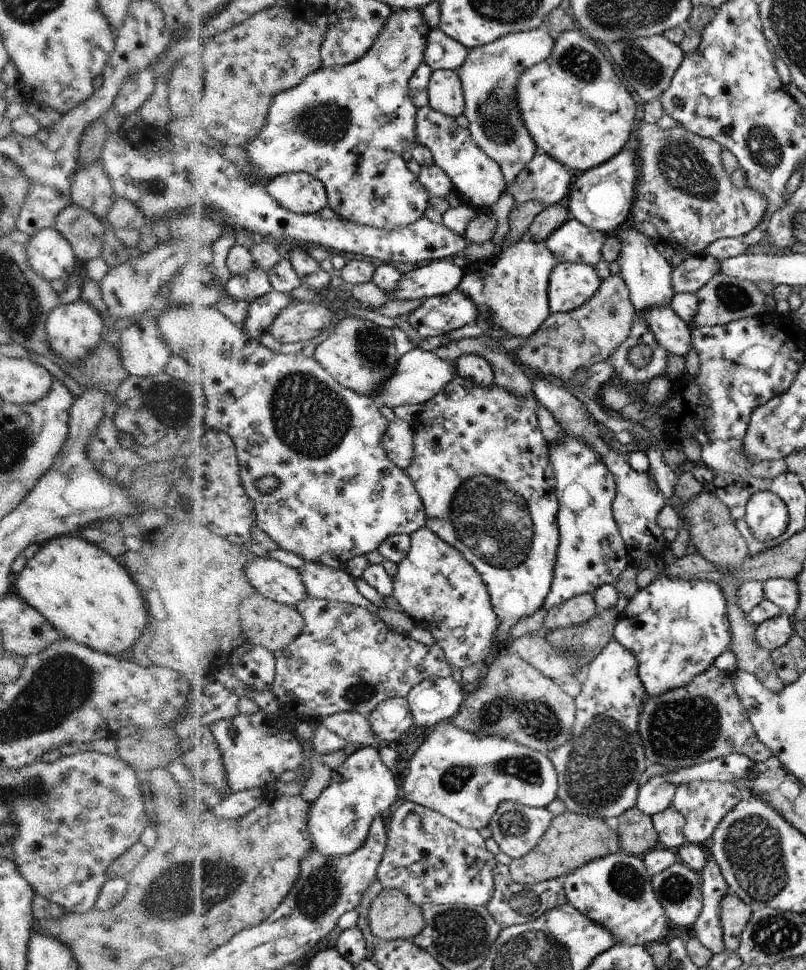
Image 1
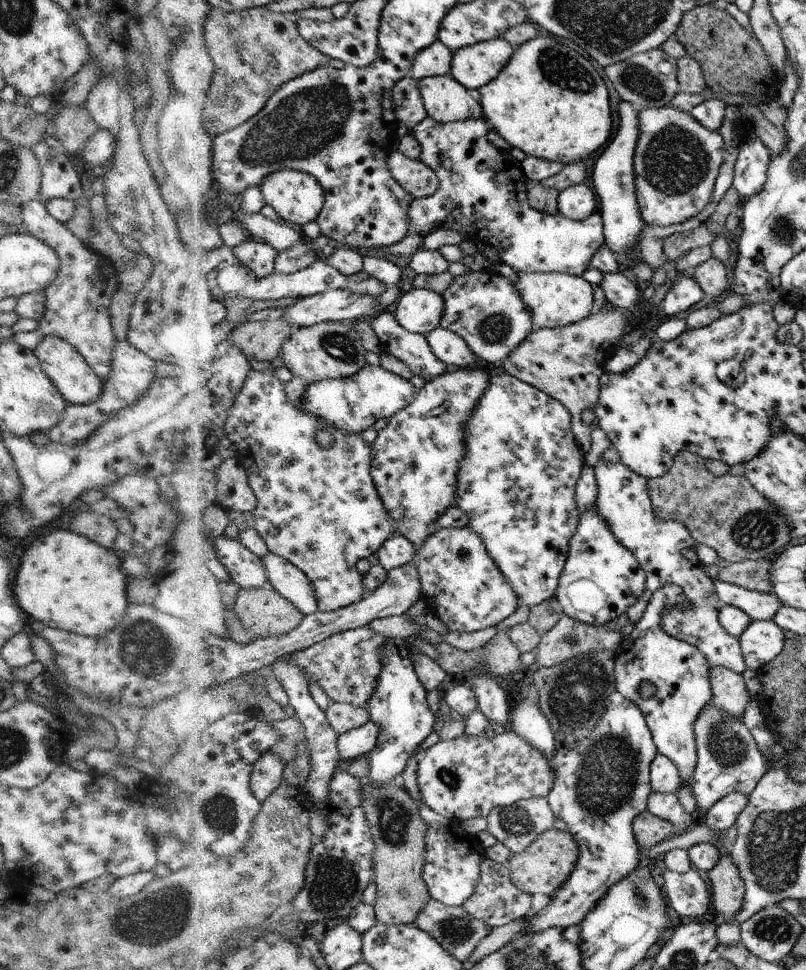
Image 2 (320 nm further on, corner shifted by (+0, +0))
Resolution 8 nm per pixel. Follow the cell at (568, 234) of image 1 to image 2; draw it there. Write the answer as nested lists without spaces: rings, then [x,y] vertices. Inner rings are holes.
[[[428,116],[424,122],[414,126],[411,131],[422,144],[423,154],[421,160],[428,164],[440,178],[440,191],[423,201],[412,204],[410,209],[410,233],[412,238],[422,232],[434,233],[440,230],[456,230],[464,241],[477,244],[490,244],[501,262],[514,272],[548,273],[566,272],[577,276],[589,268],[590,262],[597,250],[604,244],[603,218],[597,211],[592,217],[584,221],[572,221],[563,215],[548,215],[528,206],[526,188],[522,182],[521,162],[514,160],[514,168],[498,148],[494,148],[486,134],[488,126],[486,121],[466,120],[455,122],[439,122]]]

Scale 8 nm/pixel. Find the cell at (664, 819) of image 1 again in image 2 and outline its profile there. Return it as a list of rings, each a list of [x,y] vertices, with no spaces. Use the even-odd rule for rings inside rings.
[[[652,792],[651,797],[648,798],[648,812],[654,814],[656,818],[670,822],[677,832],[682,833],[686,832],[695,819],[694,814],[684,810],[675,793]]]

